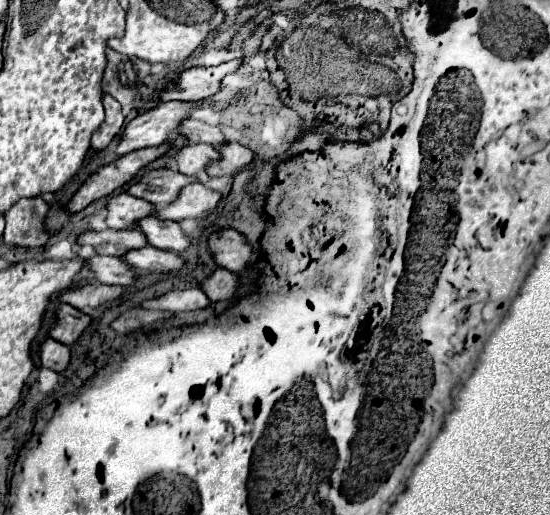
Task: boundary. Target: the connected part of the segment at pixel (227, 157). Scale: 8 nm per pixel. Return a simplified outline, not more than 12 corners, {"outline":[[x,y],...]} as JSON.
{"outline":[[230,142],[222,160],[206,170],[212,178],[234,176],[254,162],[246,146]]}

